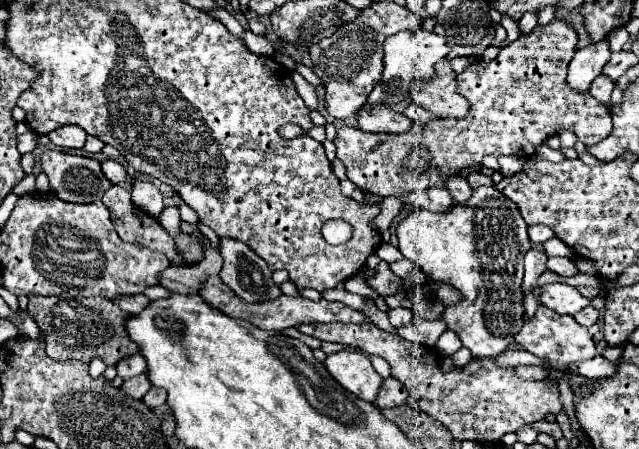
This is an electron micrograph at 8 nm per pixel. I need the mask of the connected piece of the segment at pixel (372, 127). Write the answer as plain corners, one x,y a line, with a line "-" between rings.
374,106
374,108
360,108
358,112
358,126
364,132
384,132
384,134
404,134
408,132
414,122
406,114
398,114
392,108

